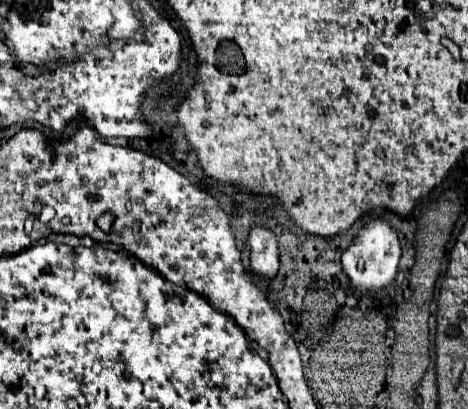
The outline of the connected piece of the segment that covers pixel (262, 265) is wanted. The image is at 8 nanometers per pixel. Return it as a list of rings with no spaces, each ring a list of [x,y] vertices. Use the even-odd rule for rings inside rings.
[[[252,225],[250,229],[252,269],[262,277],[274,277],[278,271],[278,241],[276,235],[264,225]]]

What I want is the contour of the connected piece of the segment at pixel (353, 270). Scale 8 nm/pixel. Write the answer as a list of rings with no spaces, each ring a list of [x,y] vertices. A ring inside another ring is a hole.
[[[376,217],[370,223],[366,223],[364,229],[358,231],[352,245],[342,253],[342,267],[348,273],[348,277],[356,289],[360,289],[360,291],[384,289],[396,277],[400,255],[402,255],[402,249],[400,249],[396,231],[390,227],[390,223],[386,219]]]

